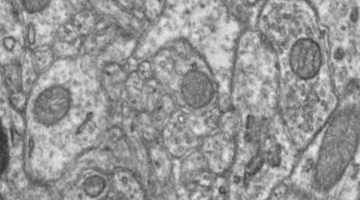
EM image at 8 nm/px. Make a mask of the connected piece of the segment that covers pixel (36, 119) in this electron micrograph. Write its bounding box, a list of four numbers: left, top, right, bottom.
[23,31,139,184]

